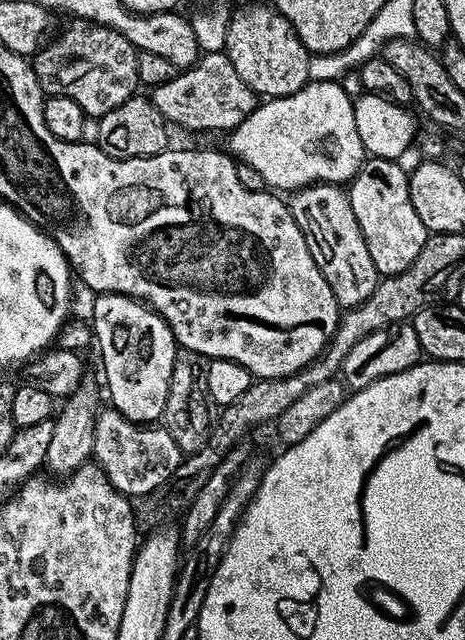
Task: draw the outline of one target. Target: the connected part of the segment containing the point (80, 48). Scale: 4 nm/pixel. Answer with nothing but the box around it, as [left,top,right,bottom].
[32,19,138,118]

